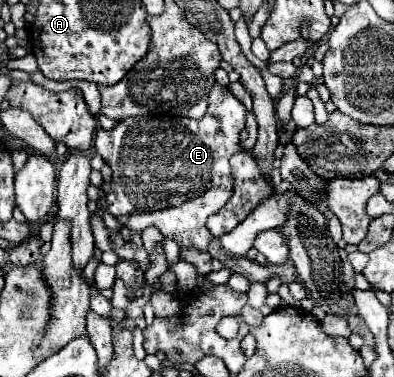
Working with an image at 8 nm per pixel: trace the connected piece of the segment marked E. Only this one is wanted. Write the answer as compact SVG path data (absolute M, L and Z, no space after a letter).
M215 83L203 119L141 115L119 121L113 129L97 129L95 151L113 169L111 187L105 197L107 211L115 217L175 207L209 187L233 187L229 167L231 155L241 151L239 133L245 129L245 105L227 87Z

